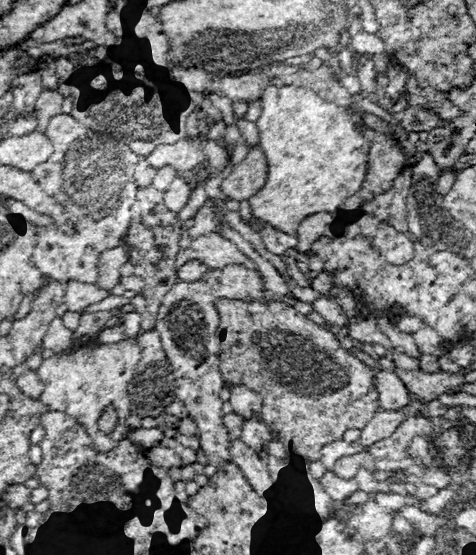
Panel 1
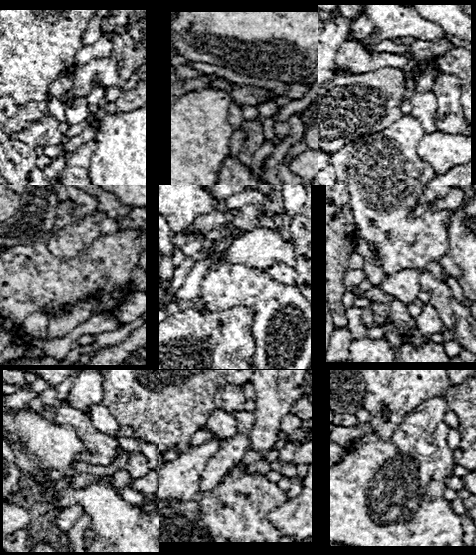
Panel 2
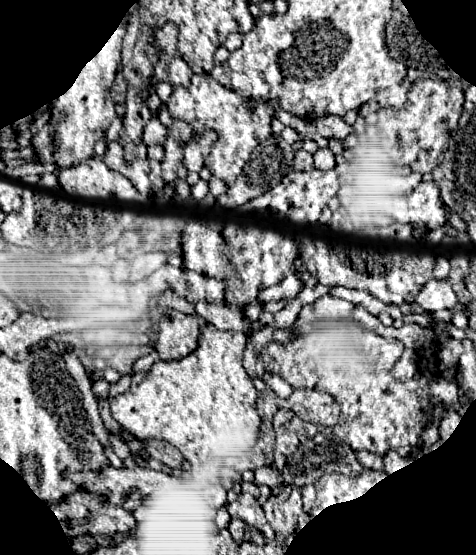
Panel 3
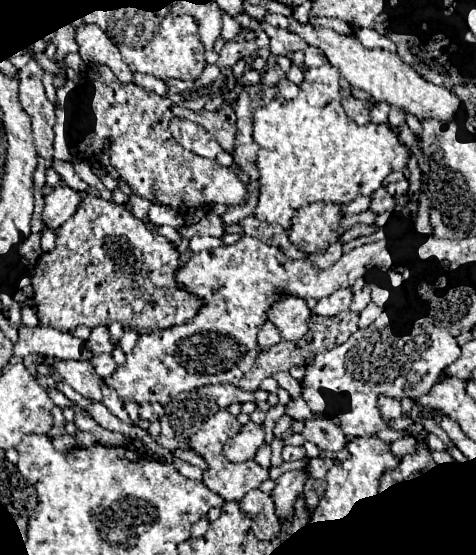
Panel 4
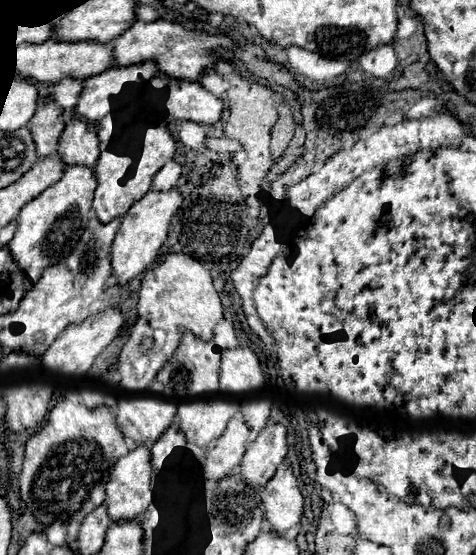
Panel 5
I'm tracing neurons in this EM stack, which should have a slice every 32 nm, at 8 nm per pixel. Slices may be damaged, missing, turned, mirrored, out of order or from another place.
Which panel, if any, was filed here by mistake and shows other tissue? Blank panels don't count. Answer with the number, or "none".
5

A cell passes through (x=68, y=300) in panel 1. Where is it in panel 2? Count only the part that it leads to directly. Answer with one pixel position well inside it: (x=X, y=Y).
(x=405, y=285)

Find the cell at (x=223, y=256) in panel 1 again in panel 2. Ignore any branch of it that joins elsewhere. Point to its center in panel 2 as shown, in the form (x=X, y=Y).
(x=259, y=250)

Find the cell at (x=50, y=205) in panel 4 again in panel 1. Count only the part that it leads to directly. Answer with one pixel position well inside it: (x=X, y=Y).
(x=392, y=394)

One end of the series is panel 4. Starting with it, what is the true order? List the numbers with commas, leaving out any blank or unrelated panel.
4, 3, 2, 1

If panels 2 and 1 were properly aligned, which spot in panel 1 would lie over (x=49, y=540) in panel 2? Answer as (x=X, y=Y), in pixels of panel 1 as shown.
(x=439, y=544)

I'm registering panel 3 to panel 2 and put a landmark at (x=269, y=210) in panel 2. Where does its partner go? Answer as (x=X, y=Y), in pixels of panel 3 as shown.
(x=173, y=276)

